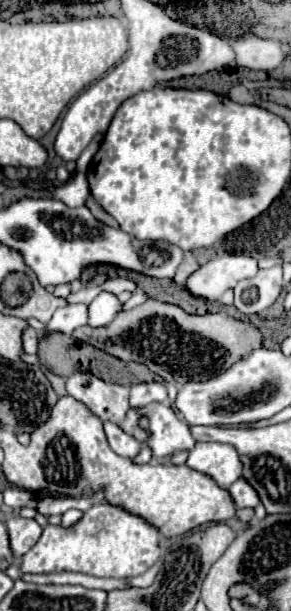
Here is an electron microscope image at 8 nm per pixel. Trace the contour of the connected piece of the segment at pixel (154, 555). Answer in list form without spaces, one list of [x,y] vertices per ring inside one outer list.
[[[99,502],[91,506],[87,512],[83,512],[81,520],[69,528],[61,524],[49,524],[43,528],[43,534],[39,542],[23,556],[21,560],[21,572],[83,572],[89,576],[99,576],[99,578],[131,578],[147,572],[159,558],[159,530],[151,526],[145,518],[127,512],[123,506],[109,504],[109,502]]]

